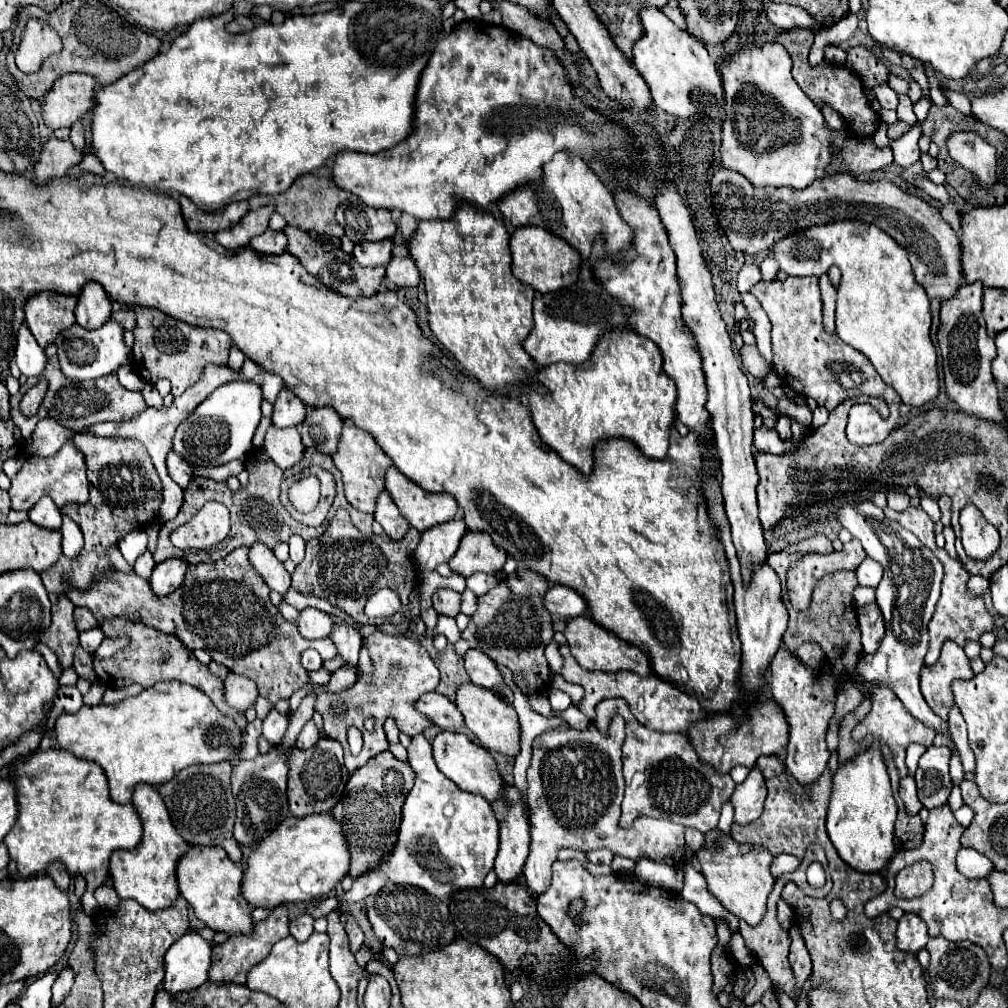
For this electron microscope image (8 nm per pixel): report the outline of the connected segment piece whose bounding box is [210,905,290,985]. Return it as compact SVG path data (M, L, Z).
M282 905L282 907L274 909L264 921L256 923L252 933L248 933L248 935L232 935L226 943L216 945L214 947L214 963L212 963L212 969L210 969L210 981L232 981L232 983L242 985L246 981L248 969L254 967L256 963L260 963L262 959L266 959L272 945L288 935L288 923L290 923L288 907Z

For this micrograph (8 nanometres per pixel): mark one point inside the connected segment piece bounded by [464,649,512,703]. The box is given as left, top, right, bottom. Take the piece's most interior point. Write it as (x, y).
(482, 670)

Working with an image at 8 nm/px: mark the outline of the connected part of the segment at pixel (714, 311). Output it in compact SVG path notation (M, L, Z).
M674 185L664 187L664 191L656 197L656 209L668 231L672 249L678 257L676 265L678 265L678 281L682 289L682 317L688 329L694 333L702 361L704 361L706 387L708 387L706 409L712 417L714 445L716 445L716 455L720 459L724 507L726 507L728 521L732 525L732 541L736 545L738 559L742 565L742 577L744 577L744 583L748 583L752 569L766 559L766 543L764 543L764 533L758 519L758 503L756 503L758 473L756 473L754 455L752 455L754 411L752 411L750 387L732 351L732 341L730 341L730 335L726 333L726 323L720 317L716 295L712 289L712 275L706 269L702 251L698 247L698 237L696 237L690 213Z

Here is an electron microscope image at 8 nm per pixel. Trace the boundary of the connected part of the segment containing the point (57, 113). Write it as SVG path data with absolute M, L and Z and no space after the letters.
M64 75L54 83L50 95L42 97L42 117L50 129L70 127L94 109L98 81L92 75Z

